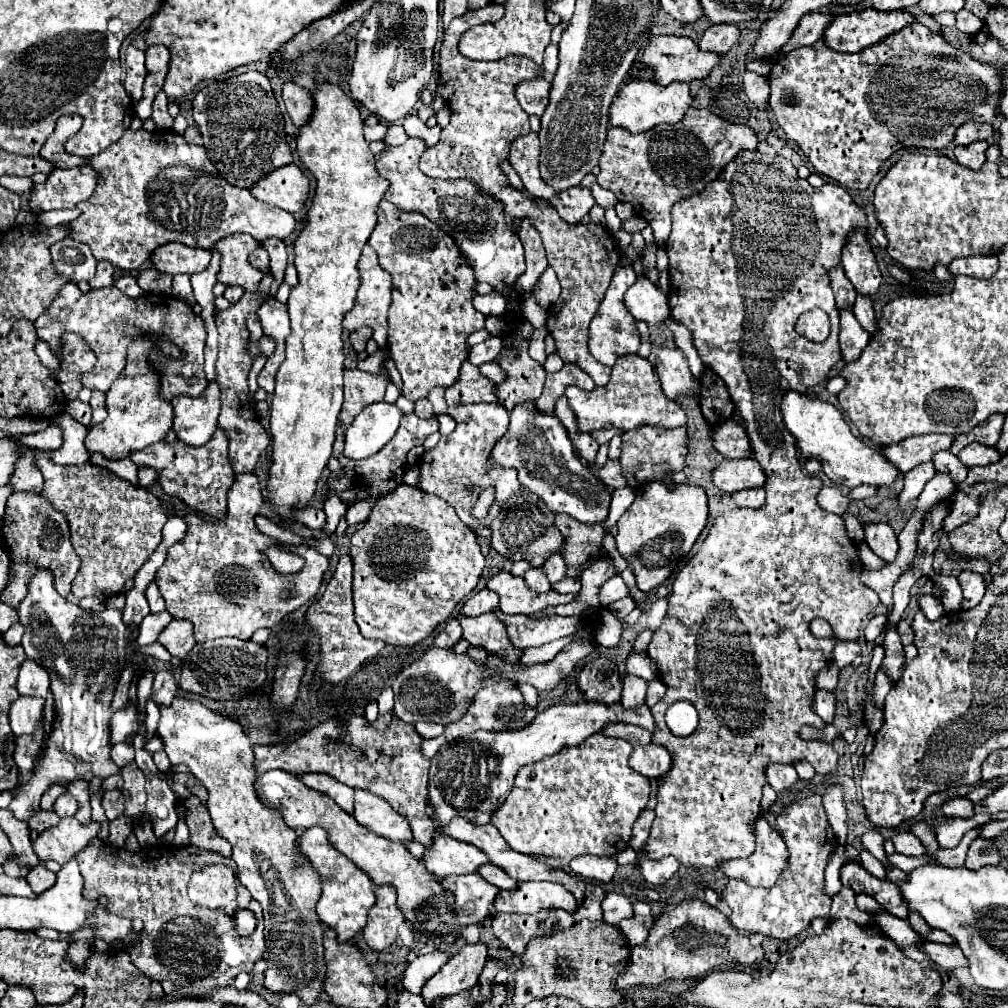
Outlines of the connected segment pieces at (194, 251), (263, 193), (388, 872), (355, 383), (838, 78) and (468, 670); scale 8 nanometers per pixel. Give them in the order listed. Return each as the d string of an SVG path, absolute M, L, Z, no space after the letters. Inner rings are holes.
M165 244L153 252L153 266L161 272L171 274L197 274L209 266L211 254L203 248L193 248L187 244Z
M287 164L285 168L277 168L277 172L269 172L265 180L257 182L251 188L251 194L295 214L309 198L309 178L297 164Z
M269 770L257 780L255 788L265 804L277 808L283 814L285 824L289 824L291 828L323 828L329 836L329 842L351 862L355 862L363 872L367 872L377 886L393 886L397 890L397 908L405 916L413 914L415 910L423 908L431 898L445 892L441 882L423 866L421 860L413 858L403 844L391 842L387 838L377 836L375 832L369 832L367 828L357 824L357 820L351 814L337 808L337 804L329 796L305 788L305 784L301 784L297 776L281 770Z
M357 368L345 370L345 402L343 402L343 410L339 414L343 432L349 428L349 424L357 416L357 412L361 412L365 406L369 406L373 402L383 400L387 382L389 382L387 374L369 374L369 372L361 372Z
M919 22L857 54L835 52L825 46L823 40L795 48L771 66L767 80L771 88L769 106L783 132L799 144L821 176L853 190L869 188L881 164L891 158L895 150L905 148L905 136L913 136L913 148L939 150L953 140L961 124L969 120L991 122L999 114L1003 94L1001 74L993 66L977 62ZM787 94L797 100L795 106L785 104Z
M431 648L417 662L401 670L393 682L395 714L407 722L437 722L441 726L457 722L471 706L475 694L485 686L479 666L467 654L455 654L445 648Z

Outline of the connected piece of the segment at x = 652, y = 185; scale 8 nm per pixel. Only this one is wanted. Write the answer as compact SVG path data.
M691 108L673 128L663 124L643 134L609 128L597 184L611 190L619 202L629 202L639 218L649 220L655 242L663 246L671 232L671 206L689 194L701 192L739 152L755 150L755 146L757 136L751 128L729 124L709 110Z

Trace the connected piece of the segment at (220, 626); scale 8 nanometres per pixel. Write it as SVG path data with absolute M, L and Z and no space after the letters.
M255 474L237 476L227 496L225 518L223 520L201 520L197 514L187 514L183 520L189 526L189 536L185 536L181 544L175 544L169 550L165 564L157 570L155 582L161 590L167 612L173 618L185 618L193 622L197 642L207 642L207 640L215 640L223 636L235 636L239 640L249 640L253 632L257 632L259 628L277 626L289 612L309 602L323 584L323 576L329 568L329 560L327 556L319 554L315 548L309 548L305 544L289 546L293 552L297 552L305 560L305 568L299 574L281 576L281 574L275 574L273 568L269 568L269 562L259 554L259 550L267 548L269 544L275 544L275 540L259 534L259 530L255 528L255 516L261 504L263 504L263 496L261 496L257 476Z

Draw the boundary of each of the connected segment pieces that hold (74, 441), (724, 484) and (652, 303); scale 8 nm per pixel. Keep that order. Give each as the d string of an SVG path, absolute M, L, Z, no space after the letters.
M59 414L51 420L51 424L59 426L63 430L63 446L59 450L52 451L51 458L57 465L81 466L89 460L89 452L83 444L87 436L87 428L73 420L69 414Z
M753 458L725 460L721 468L713 472L713 482L723 492L739 492L747 488L761 488L765 484L765 472Z
M641 276L625 294L625 306L633 314L635 320L643 320L647 324L663 324L669 318L669 302L657 286Z

